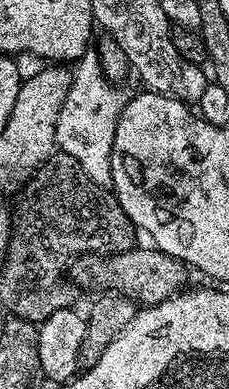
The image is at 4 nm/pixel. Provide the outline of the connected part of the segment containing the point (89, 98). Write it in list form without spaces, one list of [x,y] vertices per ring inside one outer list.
[[[89,54],[82,56],[72,69],[69,93],[57,119],[56,147],[64,155],[75,158],[75,162],[79,162],[83,174],[87,174],[91,182],[109,186],[113,183],[111,146],[115,140],[115,126],[125,108],[127,96],[107,79],[101,69],[100,59],[93,57],[92,60],[91,57]]]

